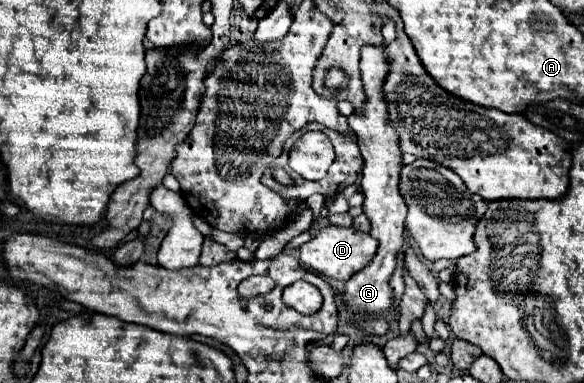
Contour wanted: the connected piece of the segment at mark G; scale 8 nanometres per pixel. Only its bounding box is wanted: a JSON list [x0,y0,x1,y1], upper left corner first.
[343,46,407,314]

